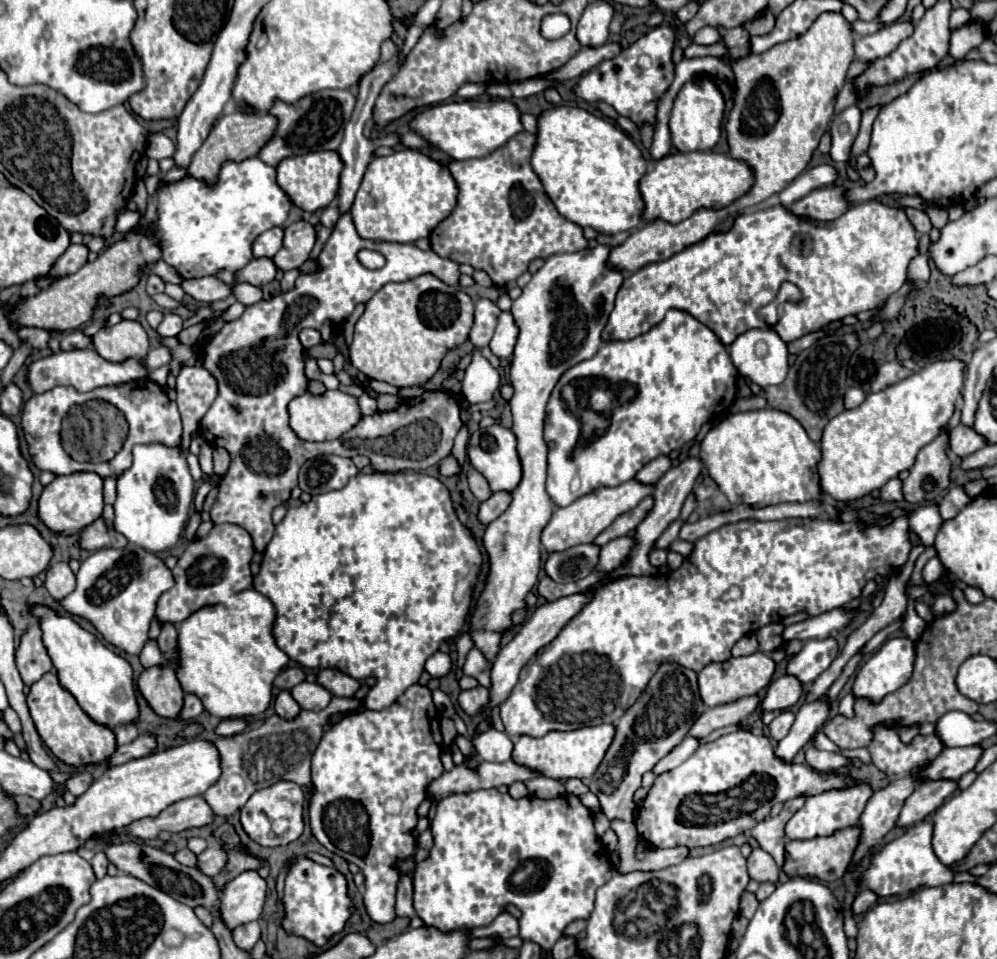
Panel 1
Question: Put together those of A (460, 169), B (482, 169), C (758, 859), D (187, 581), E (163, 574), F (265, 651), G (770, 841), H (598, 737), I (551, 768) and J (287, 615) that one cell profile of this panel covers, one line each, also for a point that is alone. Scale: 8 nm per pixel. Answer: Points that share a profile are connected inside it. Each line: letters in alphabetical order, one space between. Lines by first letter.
A B
C
D
E
F
G
H I
J

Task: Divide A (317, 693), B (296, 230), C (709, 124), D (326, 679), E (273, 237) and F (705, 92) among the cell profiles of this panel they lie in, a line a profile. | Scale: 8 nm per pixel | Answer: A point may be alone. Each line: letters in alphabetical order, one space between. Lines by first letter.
A
B
C F
D
E

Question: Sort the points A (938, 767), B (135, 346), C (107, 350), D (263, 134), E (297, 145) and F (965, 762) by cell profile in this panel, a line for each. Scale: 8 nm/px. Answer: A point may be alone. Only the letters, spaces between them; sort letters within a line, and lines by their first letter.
A F
B C
D
E

